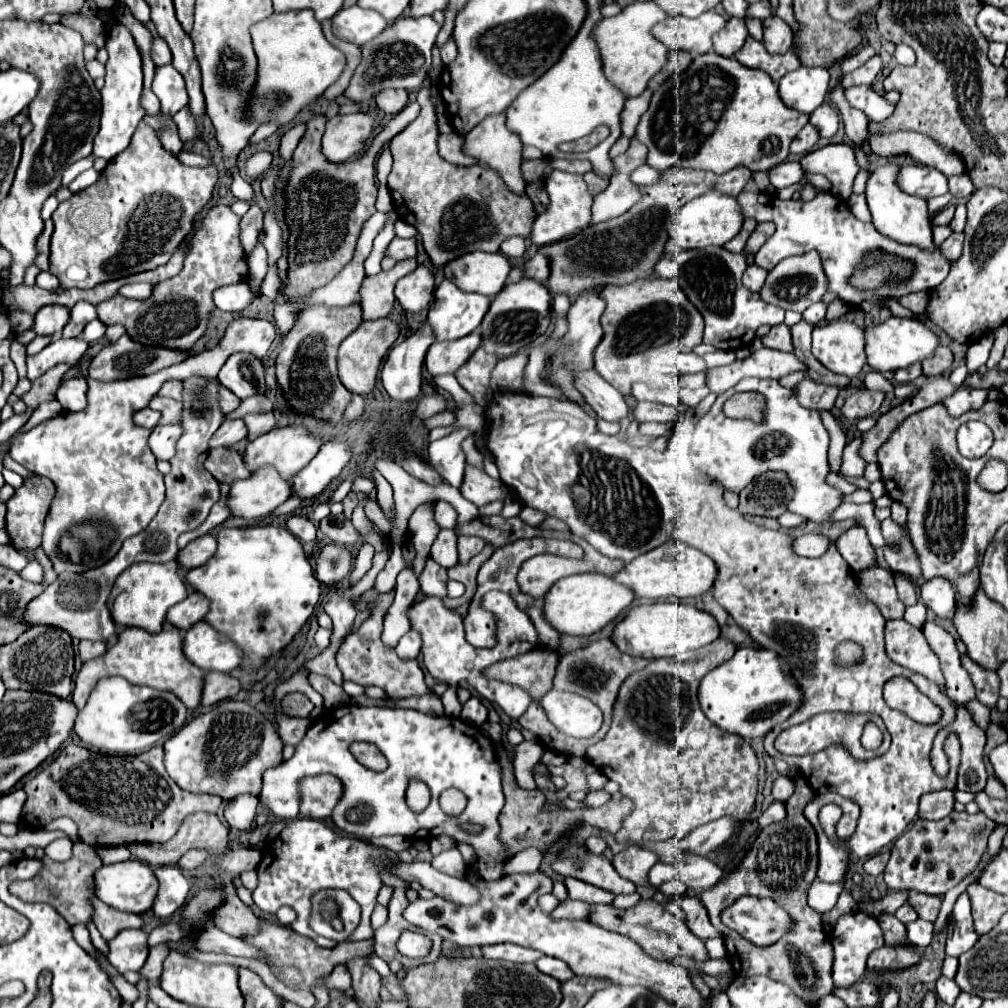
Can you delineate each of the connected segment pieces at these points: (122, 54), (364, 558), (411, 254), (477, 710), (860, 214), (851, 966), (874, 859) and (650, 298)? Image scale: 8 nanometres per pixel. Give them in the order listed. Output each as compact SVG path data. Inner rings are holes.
M113 18L107 22L107 52L109 52L109 60L105 64L107 74L105 74L105 86L101 90L101 96L103 96L101 128L95 136L93 154L99 158L105 158L109 162L129 146L131 132L135 132L137 124L145 116L145 110L141 108L143 72L141 72L139 50L135 46L129 30L121 24L117 24Z
M363 544L355 556L355 566L353 566L353 572L351 572L351 584L359 582L363 578L363 574L371 568L371 560L373 560L373 546L371 544Z
M393 238L385 256L391 256L395 260L409 260L417 258L417 242L415 238Z
M469 698L469 700L463 704L463 710L461 710L459 718L461 718L463 722L481 726L481 724L487 720L487 708L481 704L479 698Z
M853 194L849 200L847 200L851 212L861 220L861 222L871 222L871 212L867 208L867 202L865 202L865 194Z
M853 912L853 914L839 918L839 922L835 924L835 928L831 932L831 944L835 950L833 982L835 982L835 986L851 986L863 974L871 950L875 950L877 946L883 946L883 932L881 932L881 928L873 916Z
M879 852L875 856L871 856L865 864L863 864L863 870L871 876L879 876L883 870L885 870L885 864L887 864L887 858L889 858L889 852Z
M651 278L647 282L633 282L631 286L607 286L599 296L605 300L605 312L601 316L603 342L595 348L595 370L603 380L615 386L623 396L631 394L637 374L633 372L631 356L645 352L653 346L669 344L681 338L683 352L691 352L693 346L701 344L703 318L695 306L687 300L677 280Z

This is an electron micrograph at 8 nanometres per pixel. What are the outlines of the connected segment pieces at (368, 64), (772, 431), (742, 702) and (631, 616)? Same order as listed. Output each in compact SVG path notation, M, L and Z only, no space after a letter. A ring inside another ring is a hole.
M407 16L395 20L391 26L387 26L387 30L383 30L383 34L379 34L379 38L373 38L367 42L367 46L361 48L361 64L351 78L345 96L353 102L369 102L377 92L385 88L419 90L431 68L431 48L435 46L439 30L441 26L431 16Z
M743 378L737 386L717 396L711 410L697 422L695 434L695 456L697 468L713 476L727 490L739 492L755 476L769 470L783 470L789 474L795 496L789 502L789 512L801 514L813 522L833 522L831 514L843 504L843 494L827 484L827 474L831 472L827 462L829 432L821 422L817 410L805 408L797 402L791 388L781 386L777 380L769 378ZM735 392L759 392L765 396L765 416L763 422L749 418L737 420L723 414L723 404Z
M737 648L735 656L729 662L723 662L719 668L711 670L699 686L699 702L705 712L705 716L719 726L721 730L727 730L731 734L739 734L745 740L765 736L771 728L785 722L793 712L797 712L803 706L803 692L797 680L787 676L787 672L779 664L779 656L775 650L763 650L763 648Z
M655 602L631 608L629 614L615 626L613 642L625 654L653 660L665 656L669 658L683 656L691 650L715 642L719 636L721 636L721 626L709 612L705 610L701 612L695 606L683 602Z

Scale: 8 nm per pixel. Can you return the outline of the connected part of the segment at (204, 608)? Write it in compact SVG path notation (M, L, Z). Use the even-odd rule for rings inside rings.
M191 592L183 602L175 604L169 612L167 612L167 620L175 626L179 626L181 630L189 630L193 624L201 622L207 612L209 612L211 602L199 594L199 592Z

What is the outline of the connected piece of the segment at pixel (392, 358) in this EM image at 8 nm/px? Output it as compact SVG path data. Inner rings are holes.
M427 324L417 334L395 346L381 370L381 382L395 402L411 404L421 394L421 368L427 348L435 342Z

